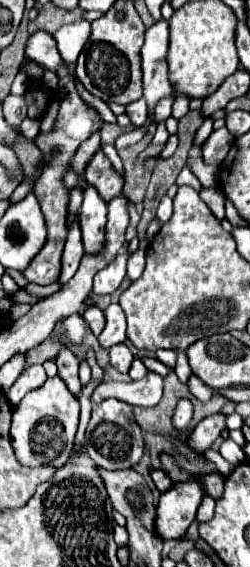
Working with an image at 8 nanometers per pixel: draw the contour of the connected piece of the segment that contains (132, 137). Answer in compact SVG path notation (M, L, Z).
M142 127L142 129L132 129L132 131L124 133L124 135L120 135L120 139L116 139L116 149L124 149L128 145L138 143L146 135L146 131L148 131L148 127Z

